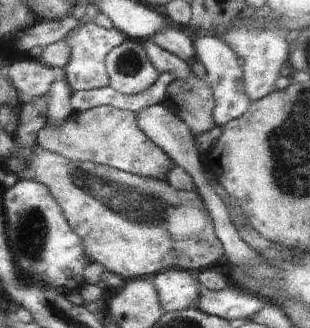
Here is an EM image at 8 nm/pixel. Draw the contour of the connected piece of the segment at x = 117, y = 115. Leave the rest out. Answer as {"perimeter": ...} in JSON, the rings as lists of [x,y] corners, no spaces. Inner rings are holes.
{"perimeter":[[[100,105],[70,115],[58,129],[52,127],[47,118],[45,120],[44,128],[37,134],[36,144],[70,160],[108,165],[161,181],[166,181],[168,171],[171,170],[171,158],[147,137],[138,125],[136,114],[128,109]]]}

